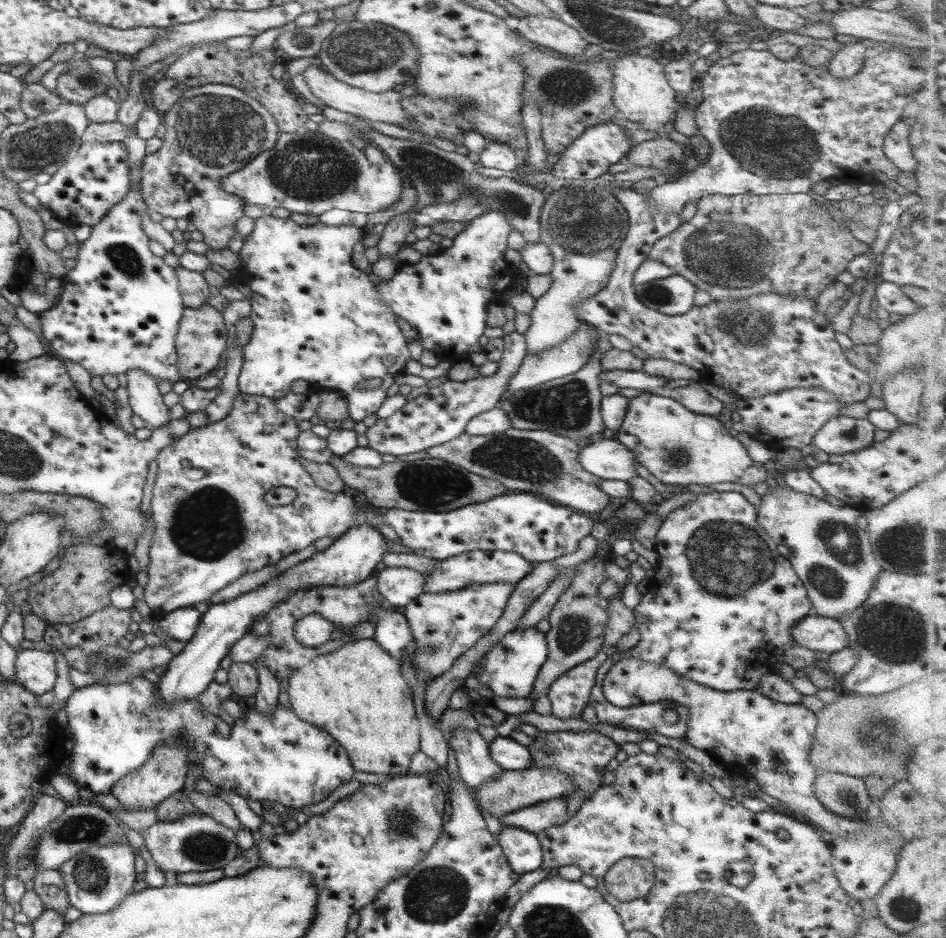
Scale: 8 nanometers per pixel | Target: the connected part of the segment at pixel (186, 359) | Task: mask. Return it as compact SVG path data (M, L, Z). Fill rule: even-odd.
M207 304L200 308L184 307L174 338L177 372L181 378L191 382L216 368L219 356L224 352L226 338L225 323L223 323L222 314L217 310Z

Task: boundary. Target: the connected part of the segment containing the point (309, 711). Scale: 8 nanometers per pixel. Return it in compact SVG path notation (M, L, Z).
M372 639L346 643L334 652L315 656L291 674L286 685L290 710L299 720L332 736L346 750L353 770L378 776L406 775L411 756L420 750L420 738L412 693L400 671L398 663Z

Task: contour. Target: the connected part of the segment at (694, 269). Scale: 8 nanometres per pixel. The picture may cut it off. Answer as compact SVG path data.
M806 193L720 196L711 194L697 201L696 214L653 245L647 255L682 276L699 290L705 290L711 301L743 299L757 292L775 292L781 296L805 296L816 301L823 289L843 270L848 262L869 249L868 237L855 239L848 228L838 226Z

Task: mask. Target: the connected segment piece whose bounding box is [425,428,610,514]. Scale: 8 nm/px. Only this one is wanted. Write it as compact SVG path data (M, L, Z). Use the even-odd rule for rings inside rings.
M507 428L501 433L481 436L469 436L469 434L463 432L457 438L453 438L453 440L449 440L449 442L440 446L433 446L425 452L427 457L456 464L459 468L463 468L471 474L495 480L497 484L505 486L509 492L527 492L557 505L565 506L575 512L581 512L581 514L595 514L599 511L605 514L610 496L607 496L597 487L601 479L590 475L579 465L577 456L580 452L579 448L583 449L583 442L580 441L569 440L565 436L557 436L556 433L545 430Z

